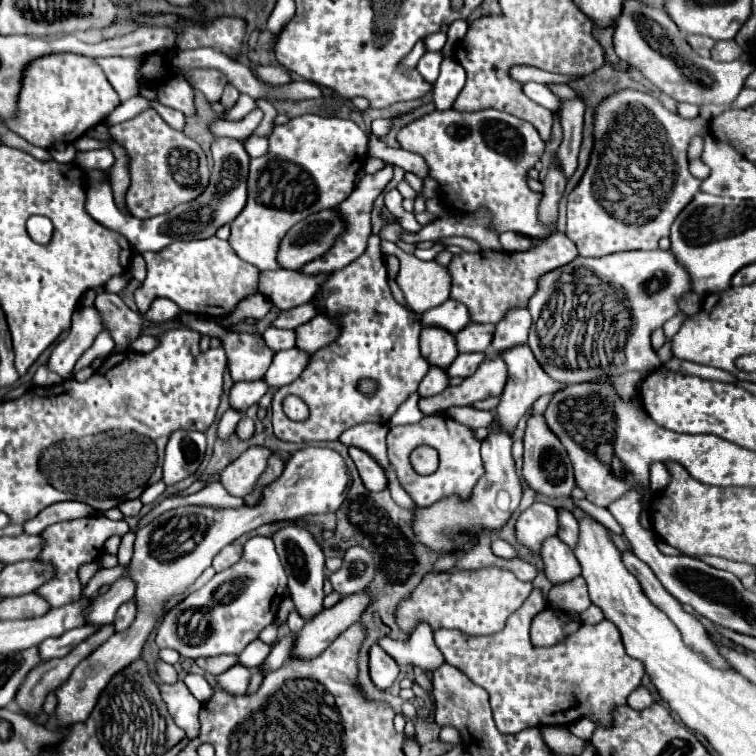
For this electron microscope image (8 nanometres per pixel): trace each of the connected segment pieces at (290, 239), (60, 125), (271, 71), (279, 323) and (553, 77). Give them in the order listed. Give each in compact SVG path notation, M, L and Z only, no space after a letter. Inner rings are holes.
M335 208L307 216L281 240L277 264L285 270L299 270L303 264L327 252L339 232L343 232L343 220Z
M51 54L35 60L23 78L19 116L5 126L35 146L47 148L55 140L77 140L85 130L105 120L117 108L117 94L93 58L79 54Z
M259 66L257 72L259 72L259 78L269 84L287 84L289 82L289 74L275 66Z
M307 302L307 304L299 306L299 308L281 312L279 318L271 322L271 326L273 326L273 328L281 328L281 330L295 330L297 326L309 322L315 314L317 314L315 308L311 308L311 302Z
M511 66L509 76L515 82L521 82L521 84L525 84L525 82L541 82L541 84L547 84L547 82L569 82L571 78L575 78L575 76L551 74L551 72L535 68L535 66Z

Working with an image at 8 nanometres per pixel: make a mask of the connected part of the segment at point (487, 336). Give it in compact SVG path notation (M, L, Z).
M467 324L455 338L459 354L465 352L487 352L493 340L493 324Z

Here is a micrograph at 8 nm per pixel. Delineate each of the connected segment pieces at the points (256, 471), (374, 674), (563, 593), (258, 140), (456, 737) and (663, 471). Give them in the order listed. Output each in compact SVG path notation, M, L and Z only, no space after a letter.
M249 446L237 460L233 460L221 474L221 484L231 496L251 494L259 476L265 472L271 458L271 448Z
M373 644L369 648L369 676L371 676L373 684L377 688L385 690L393 684L397 674L399 674L397 662L391 660L391 656L387 656L387 652L383 652L383 648Z
M581 576L571 580L569 584L553 586L549 590L547 602L551 608L563 610L563 612L575 612L575 614L581 614L591 606L591 600L587 594L587 584Z
M251 134L243 144L245 144L245 150L247 150L247 154L251 158L261 156L263 152L267 152L267 140L261 138L261 136L257 136L257 134Z
M445 726L441 728L439 738L443 742L451 743L452 745L456 745L461 742L461 735L452 726Z
M655 462L651 466L651 488L653 488L653 492L661 492L663 488L667 488L669 480L671 480L671 474L669 474L667 466L661 462Z

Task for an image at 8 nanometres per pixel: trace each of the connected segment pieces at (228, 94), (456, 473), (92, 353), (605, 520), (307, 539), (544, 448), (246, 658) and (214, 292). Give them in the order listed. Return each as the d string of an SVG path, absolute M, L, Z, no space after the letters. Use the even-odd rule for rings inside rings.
M227 84L225 86L225 92L223 92L223 96L221 96L221 104L225 106L225 112L219 116L219 118L225 118L227 116L227 112L233 108L233 104L237 102L237 96L239 96L239 92L237 92L237 88L235 86L231 86L231 84Z
M427 416L417 424L409 424L409 426L393 426L387 434L387 456L389 462L393 464L399 482L403 484L403 488L411 494L411 498L417 502L417 506L433 506L435 502L449 498L449 496L457 496L461 500L469 500L473 494L473 488L477 486L479 478L483 476L483 460L479 454L479 446L481 442L473 436L473 430L455 422L449 416ZM417 446L431 446L439 452L439 468L429 474L417 474L411 466L411 452Z
M103 330L97 338L95 338L95 342L93 342L93 346L79 358L79 362L75 364L75 368L73 368L73 374L69 376L69 380L73 380L75 378L75 374L79 372L79 370L83 370L83 368L87 368L87 366L91 366L91 362L95 360L95 358L99 358L99 356L107 356L111 350L113 350L113 346L115 346L115 342L111 340L111 336L109 336L109 332L107 330Z
M574 499L574 503L585 512L587 512L590 516L599 521L601 524L603 524L610 531L619 535L623 534L621 526L606 508L598 507L595 504L589 502L587 499Z
M295 524L285 526L279 532L275 532L273 542L275 542L275 548L277 548L281 560L283 560L283 568L289 576L289 590L291 590L293 604L297 606L297 612L301 614L301 618L311 620L313 616L317 616L323 610L323 598L325 598L325 592L323 592L323 580L325 580L323 550L305 528L299 528Z
M529 416L527 430L525 430L525 454L523 454L523 478L525 482L543 496L549 498L571 498L571 490L575 488L573 468L565 448L561 446L559 438L547 428L543 416Z
M257 638L239 654L239 664L243 664L245 668L257 668L267 658L267 652L271 652L271 646Z
M215 236L207 240L175 242L163 248L163 252L143 252L143 258L153 266L153 278L145 278L135 290L135 302L141 312L147 312L155 298L169 298L185 312L221 318L227 316L239 300L257 292L259 270L253 264L243 262L229 242Z

